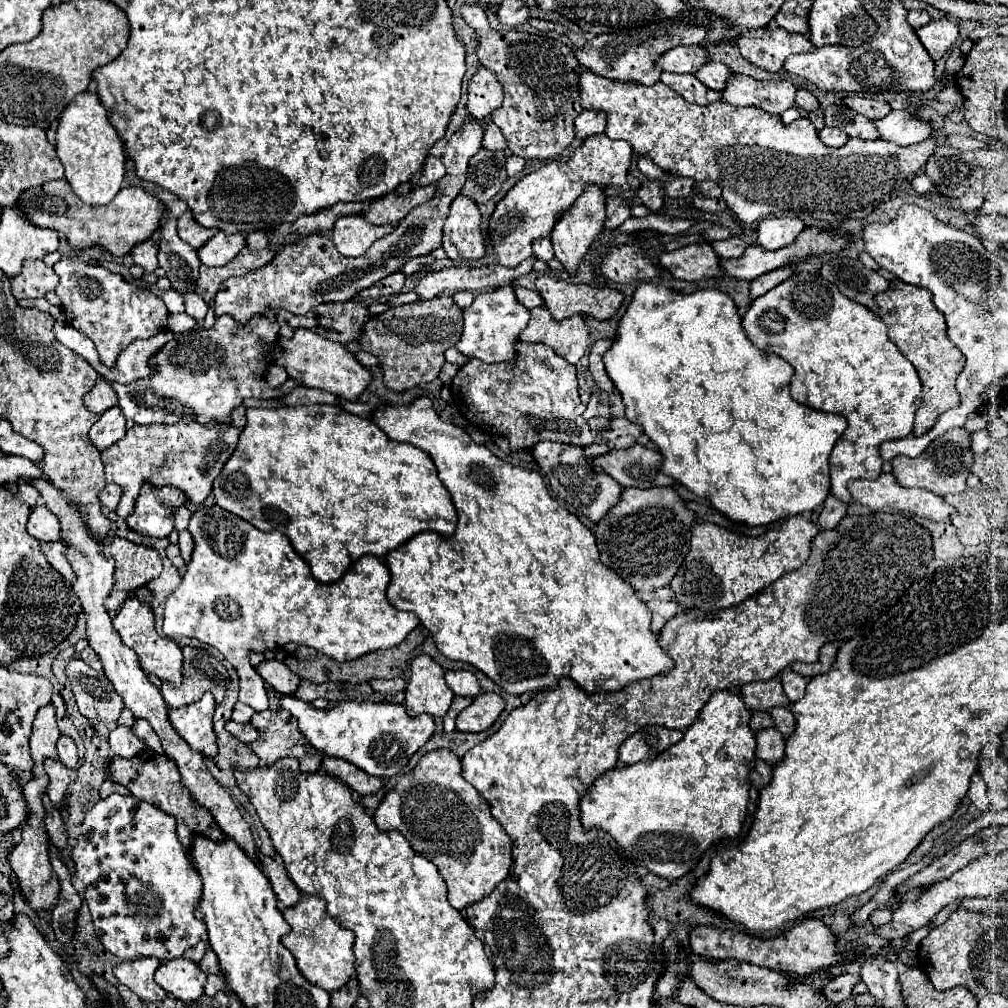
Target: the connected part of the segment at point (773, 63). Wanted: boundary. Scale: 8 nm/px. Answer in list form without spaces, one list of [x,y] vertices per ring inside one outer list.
[[[761,28],[749,30],[739,36],[737,46],[745,60],[761,66],[769,72],[779,72],[791,54],[813,52],[817,46],[811,44],[805,34],[789,34],[781,28]]]

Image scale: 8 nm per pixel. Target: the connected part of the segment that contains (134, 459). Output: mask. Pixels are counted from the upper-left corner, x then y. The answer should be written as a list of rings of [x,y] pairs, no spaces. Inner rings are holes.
[[[197,422],[189,424],[151,424],[127,430],[125,438],[117,444],[109,446],[109,450],[101,452],[101,460],[105,464],[107,482],[115,482],[121,486],[123,496],[117,506],[117,516],[125,518],[133,512],[133,504],[139,496],[143,484],[151,484],[155,488],[173,486],[179,488],[191,506],[203,504],[203,500],[211,494],[213,480],[219,476],[223,464],[231,456],[237,446],[241,430],[233,426],[201,426]]]

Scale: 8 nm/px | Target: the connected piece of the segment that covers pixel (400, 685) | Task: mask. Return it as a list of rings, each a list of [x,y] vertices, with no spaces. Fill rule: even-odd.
[[[391,678],[391,680],[371,680],[371,688],[375,692],[383,692],[383,694],[397,694],[401,690],[405,690],[405,680],[399,678]]]

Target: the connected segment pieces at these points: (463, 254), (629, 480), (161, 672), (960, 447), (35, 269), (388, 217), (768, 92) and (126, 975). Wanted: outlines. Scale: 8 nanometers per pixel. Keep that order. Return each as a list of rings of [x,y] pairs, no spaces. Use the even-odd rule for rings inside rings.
[[[459,194],[443,226],[443,248],[451,260],[477,260],[485,254],[479,222],[481,214],[477,202]]]
[[[633,444],[623,450],[613,448],[607,454],[597,456],[593,462],[601,466],[621,486],[653,488],[675,484],[673,478],[661,474],[659,470],[661,454],[641,444]]]
[[[133,596],[125,600],[125,604],[121,606],[119,614],[113,618],[113,626],[121,634],[121,640],[137,654],[141,670],[145,674],[155,674],[161,680],[169,680],[169,682],[181,686],[181,682],[183,682],[183,672],[181,672],[183,656],[181,656],[181,648],[175,644],[175,640],[161,638],[155,632],[155,624],[153,622],[155,622],[153,620],[153,610],[147,604],[143,604],[137,598],[133,598]]]
[[[953,428],[939,436],[921,456],[909,458],[909,456],[895,456],[891,460],[893,474],[897,482],[905,488],[925,488],[931,490],[937,496],[945,494],[957,494],[965,490],[965,480],[973,464],[973,452],[971,452],[971,434],[965,428]]]
[[[27,260],[17,278],[11,280],[11,292],[17,300],[43,298],[49,290],[55,290],[59,276],[43,260]]]
[[[403,182],[397,186],[391,194],[373,200],[369,204],[369,210],[363,210],[359,216],[363,216],[371,224],[397,224],[409,214],[413,208],[421,206],[423,202],[431,200],[437,186],[419,186],[413,182]]]
[[[733,72],[729,86],[725,86],[723,102],[733,106],[759,106],[767,112],[781,114],[795,104],[797,88],[789,80],[755,80]]]
[[[137,958],[119,964],[113,974],[121,984],[131,988],[141,1000],[147,1002],[161,1002],[165,998],[165,990],[155,984],[153,974],[159,968],[159,958]]]

